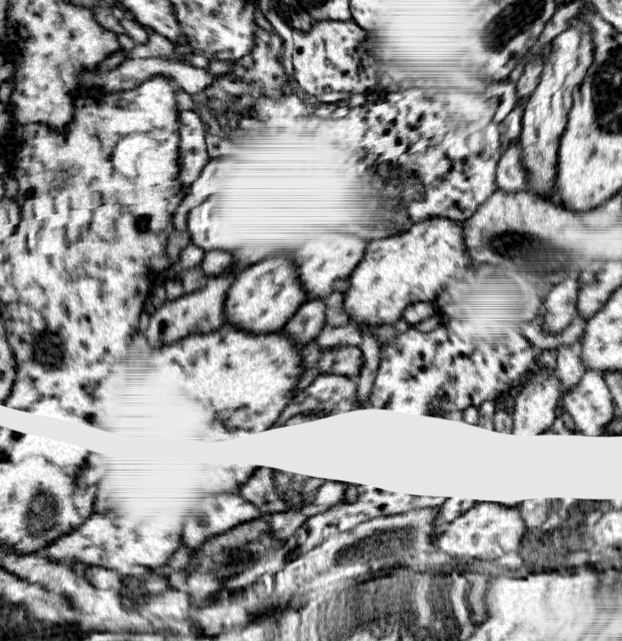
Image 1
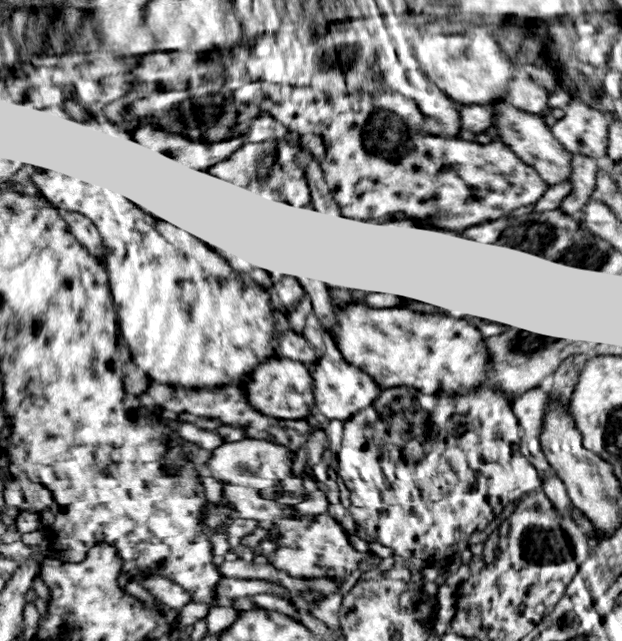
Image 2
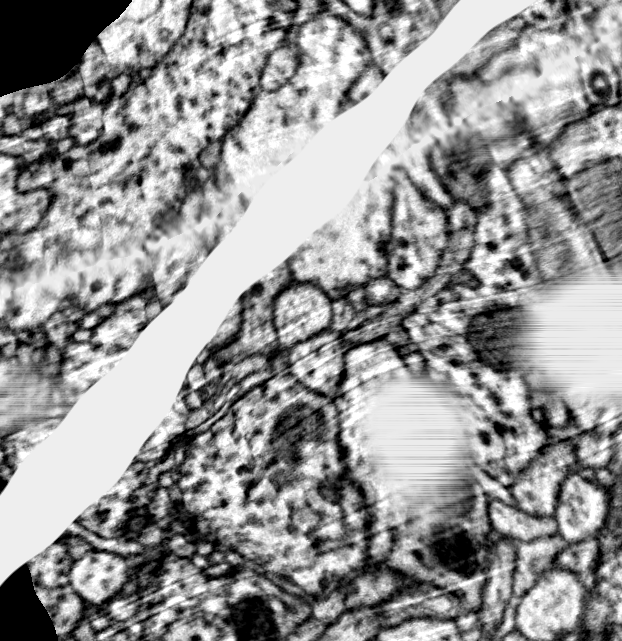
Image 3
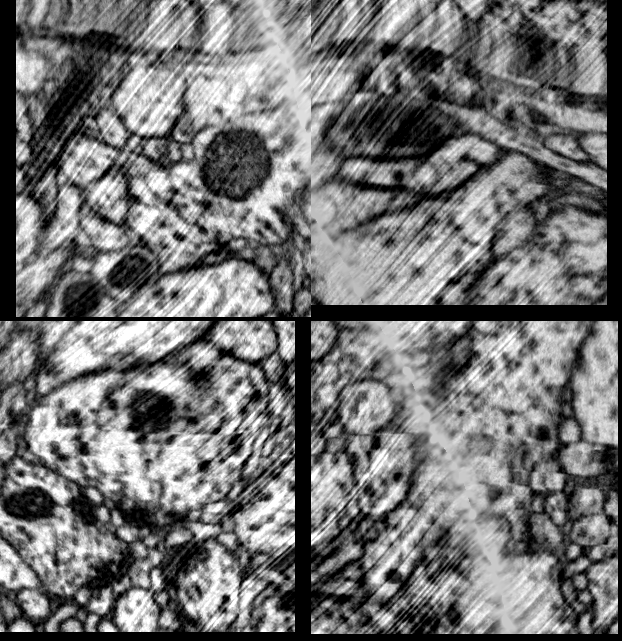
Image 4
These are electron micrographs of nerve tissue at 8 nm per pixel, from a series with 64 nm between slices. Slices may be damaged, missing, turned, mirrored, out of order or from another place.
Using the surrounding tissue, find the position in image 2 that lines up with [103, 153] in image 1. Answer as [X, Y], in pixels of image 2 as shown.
[136, 527]

